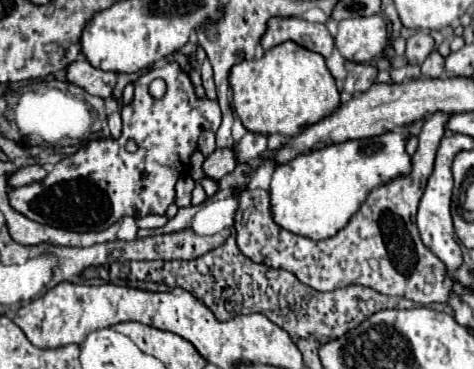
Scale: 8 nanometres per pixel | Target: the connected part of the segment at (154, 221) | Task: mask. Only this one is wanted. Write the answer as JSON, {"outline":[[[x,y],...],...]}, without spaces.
{"outline":[[[151,214],[151,216],[137,216],[135,218],[135,224],[139,228],[161,228],[165,222],[167,222],[165,216],[155,216],[155,214]]]}

